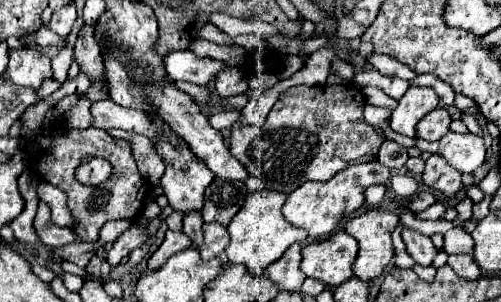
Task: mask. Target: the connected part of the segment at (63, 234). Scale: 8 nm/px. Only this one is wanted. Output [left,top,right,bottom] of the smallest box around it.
[33,202,77,248]

